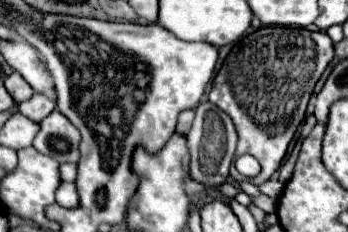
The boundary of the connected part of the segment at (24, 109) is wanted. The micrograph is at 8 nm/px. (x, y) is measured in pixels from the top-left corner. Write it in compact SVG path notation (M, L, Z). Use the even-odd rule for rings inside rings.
M34 93L28 101L22 101L18 105L18 111L36 123L40 123L44 117L48 117L54 109L56 109L56 101L46 95L38 95L38 93Z

